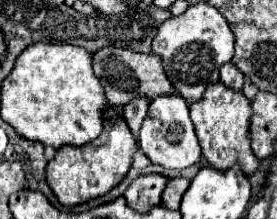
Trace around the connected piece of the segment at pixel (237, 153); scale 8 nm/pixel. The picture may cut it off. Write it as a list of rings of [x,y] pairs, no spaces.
[[[222,82],[208,86],[208,92],[204,92],[204,96],[190,106],[190,118],[202,148],[202,158],[210,168],[226,172],[232,168],[232,164],[240,164],[246,176],[252,176],[258,170],[260,160],[254,156],[250,148],[250,132],[248,132],[250,112],[252,112],[250,100],[244,98],[242,92],[232,92]]]

